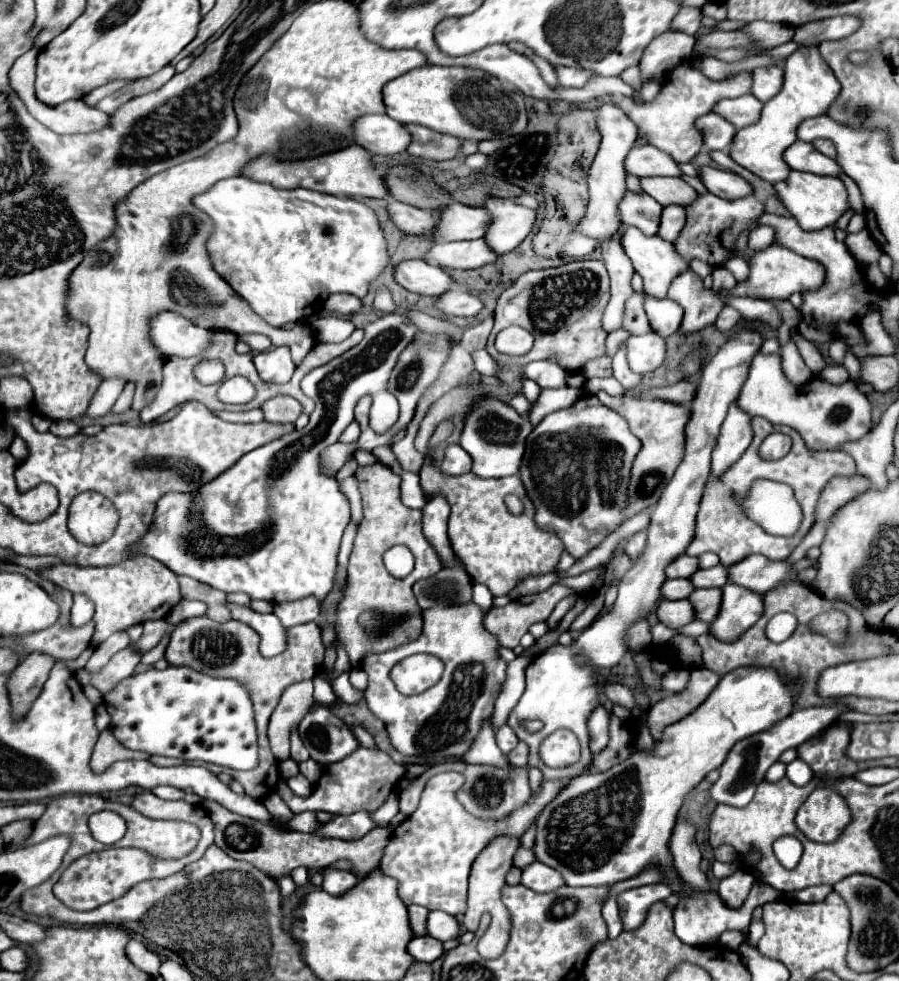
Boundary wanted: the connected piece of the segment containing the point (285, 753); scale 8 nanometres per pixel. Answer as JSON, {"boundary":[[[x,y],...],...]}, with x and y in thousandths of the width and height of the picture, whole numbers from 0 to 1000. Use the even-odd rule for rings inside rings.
{"boundary":[[[347,694],[333,695],[313,708],[313,715],[299,735],[301,766],[310,776],[321,774],[321,745],[326,739],[330,739],[337,733],[337,729],[347,719]]]}

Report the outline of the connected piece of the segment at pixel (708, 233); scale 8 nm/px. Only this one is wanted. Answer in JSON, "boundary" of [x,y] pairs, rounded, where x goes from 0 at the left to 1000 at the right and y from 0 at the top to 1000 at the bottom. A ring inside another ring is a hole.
{"boundary":[[[778,197],[775,203],[762,211],[762,231],[749,246],[749,252],[753,260],[760,262],[764,268],[778,264],[791,272],[804,272],[815,262],[824,262],[831,266],[833,260],[831,256],[824,256],[820,252],[820,244],[826,238],[838,235],[844,229],[842,223],[849,217],[849,207],[842,205],[838,199],[824,203],[804,203],[791,197]]]}

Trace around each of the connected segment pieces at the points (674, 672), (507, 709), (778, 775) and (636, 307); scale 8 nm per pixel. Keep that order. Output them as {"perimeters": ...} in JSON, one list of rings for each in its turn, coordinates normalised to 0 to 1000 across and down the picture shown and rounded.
{"perimeters":[[[[744,682],[735,696],[737,696],[737,702],[742,704],[749,704],[749,706],[755,706],[760,702],[760,698],[764,698],[764,692],[766,692],[766,686],[760,684],[760,682]]],[[[584,662],[573,674],[564,676],[562,696],[549,718],[548,741],[562,739],[566,728],[584,703],[584,680],[591,674],[591,662]]],[[[863,776],[855,782],[851,794],[855,797],[864,797],[873,791],[874,780],[868,776]]],[[[704,299],[700,307],[695,309],[695,321],[693,321],[693,335],[702,341],[717,341],[717,339],[731,339],[715,315],[717,299]]]]}

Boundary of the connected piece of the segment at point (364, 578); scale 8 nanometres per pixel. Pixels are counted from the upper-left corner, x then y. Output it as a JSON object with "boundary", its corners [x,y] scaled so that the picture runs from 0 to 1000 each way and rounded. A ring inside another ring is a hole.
{"boundary":[[[426,472],[399,474],[395,480],[395,488],[399,492],[404,513],[404,531],[397,537],[397,547],[393,554],[393,564],[386,580],[386,598],[384,609],[375,619],[375,651],[384,660],[388,674],[393,680],[402,676],[410,666],[426,666],[430,662],[442,660],[444,655],[453,655],[462,651],[468,643],[468,621],[459,609],[459,594],[466,590],[477,590],[479,586],[493,580],[493,572],[471,545],[471,521],[455,519],[446,513],[446,484],[428,476]],[[437,556],[453,556],[462,568],[462,580],[448,588],[439,590],[430,584],[426,576],[426,564]],[[406,623],[417,623],[433,631],[451,631],[451,635],[439,637],[430,645],[410,645],[402,635],[399,627]]]}

